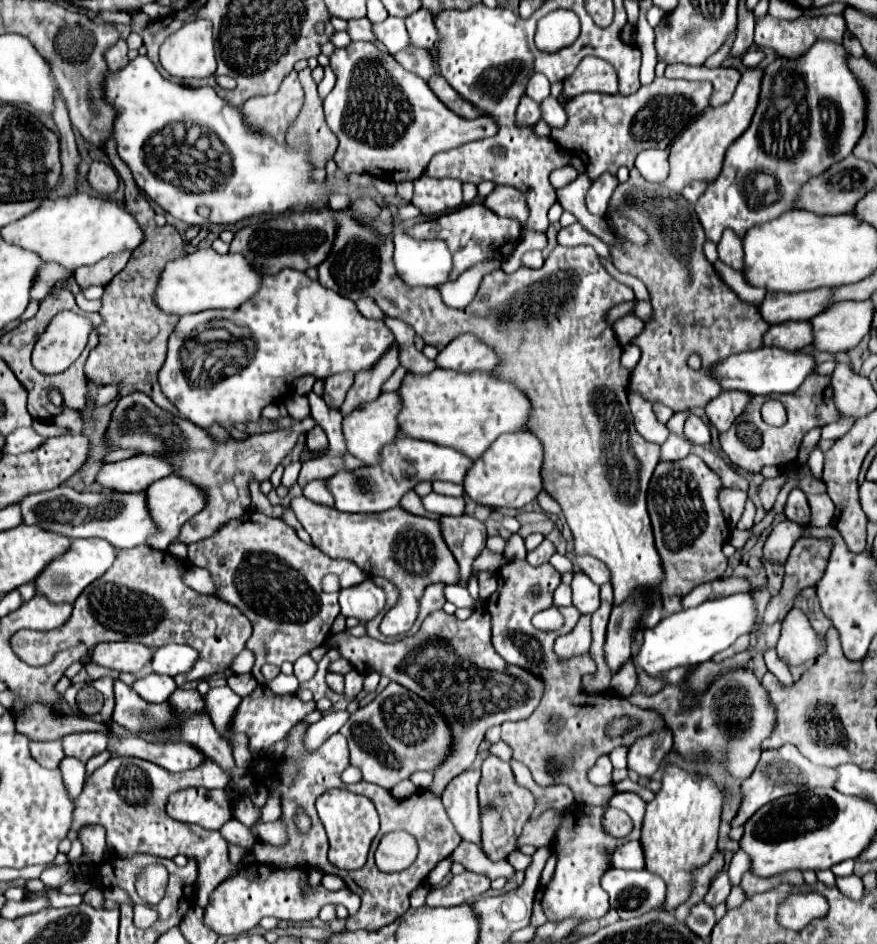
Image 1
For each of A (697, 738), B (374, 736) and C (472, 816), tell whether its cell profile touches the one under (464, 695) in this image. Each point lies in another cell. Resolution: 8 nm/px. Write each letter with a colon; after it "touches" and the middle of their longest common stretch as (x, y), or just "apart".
A: apart
B: touches (439, 711)
C: touches (453, 778)

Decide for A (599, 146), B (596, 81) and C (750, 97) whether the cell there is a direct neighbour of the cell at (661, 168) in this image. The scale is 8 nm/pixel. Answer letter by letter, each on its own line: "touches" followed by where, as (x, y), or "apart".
A: touches (646, 149)
B: apart
C: touches (668, 166)

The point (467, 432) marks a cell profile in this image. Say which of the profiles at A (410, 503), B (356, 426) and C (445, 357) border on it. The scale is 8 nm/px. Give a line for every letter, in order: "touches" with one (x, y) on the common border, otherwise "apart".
A: apart
B: touches (400, 411)
C: touches (464, 370)

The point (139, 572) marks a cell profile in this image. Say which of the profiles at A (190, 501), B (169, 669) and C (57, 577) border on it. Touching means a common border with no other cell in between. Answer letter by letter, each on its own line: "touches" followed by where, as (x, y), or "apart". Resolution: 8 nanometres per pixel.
A: touches (156, 548)
B: touches (183, 644)
C: touches (99, 578)

